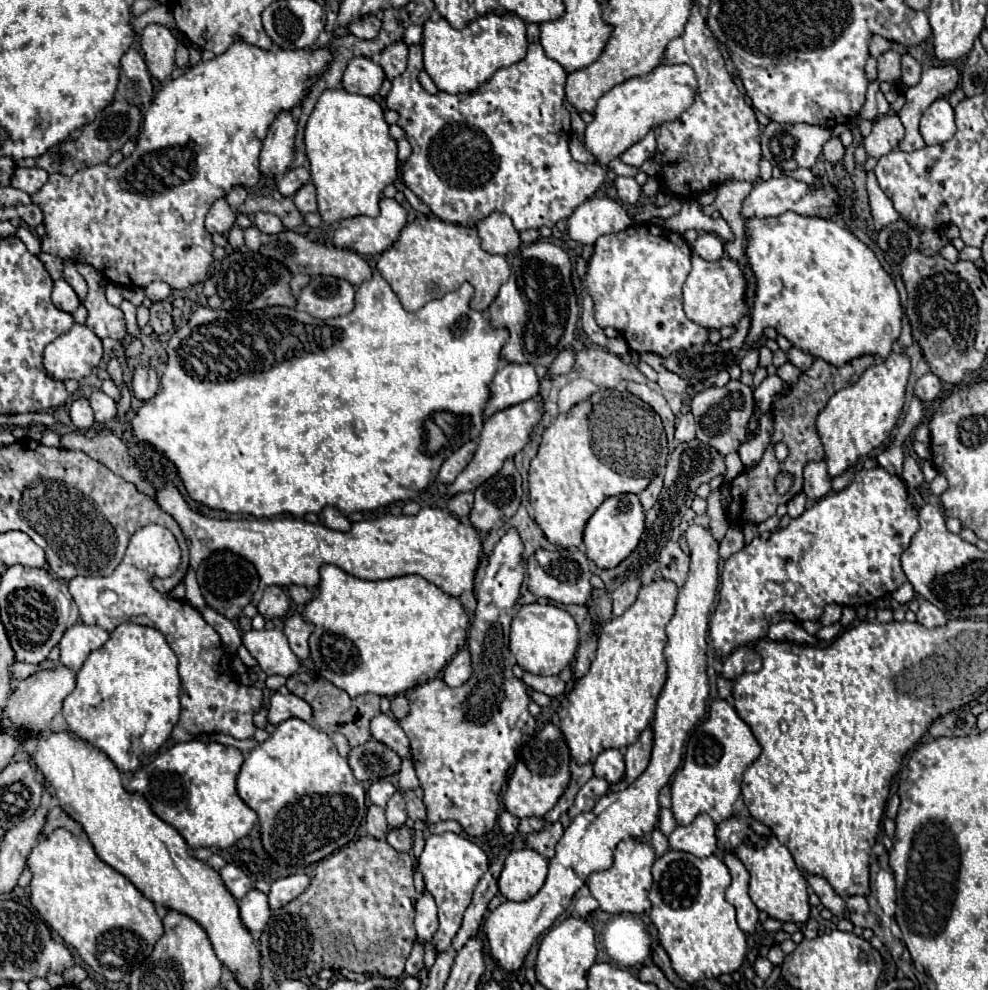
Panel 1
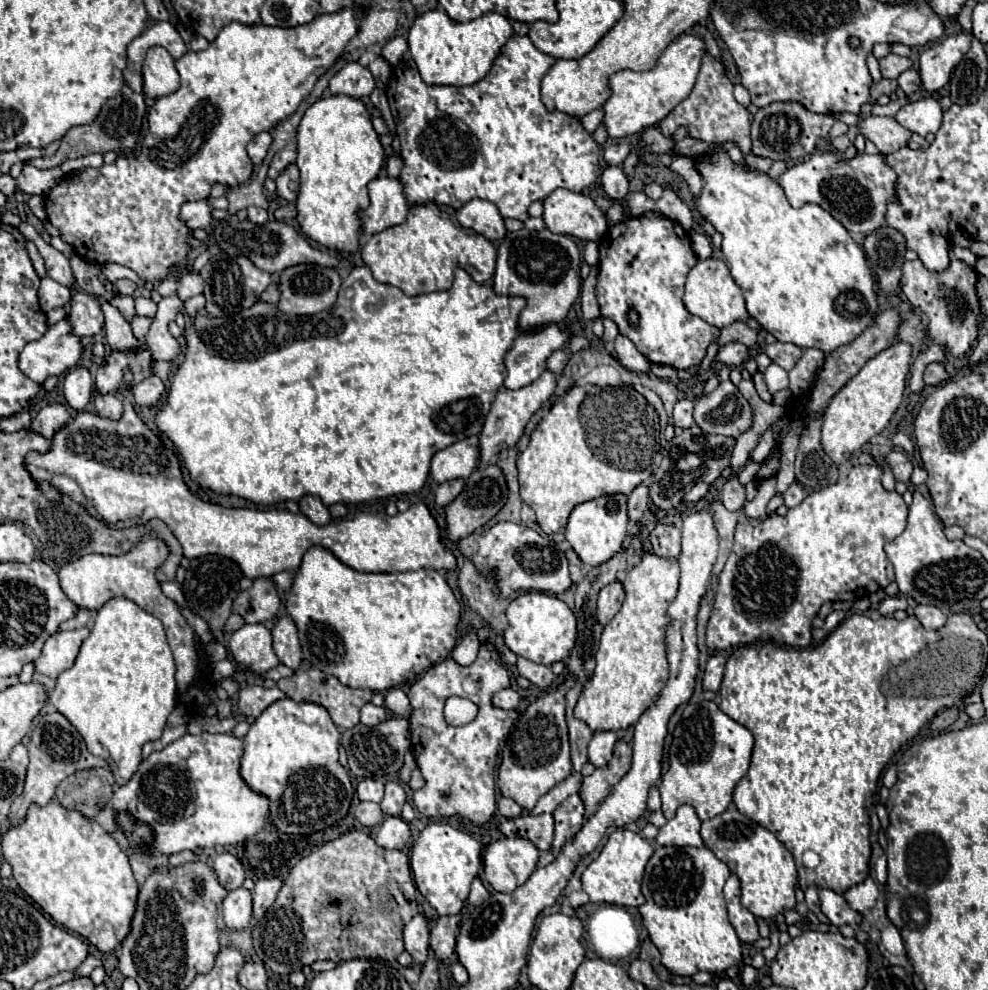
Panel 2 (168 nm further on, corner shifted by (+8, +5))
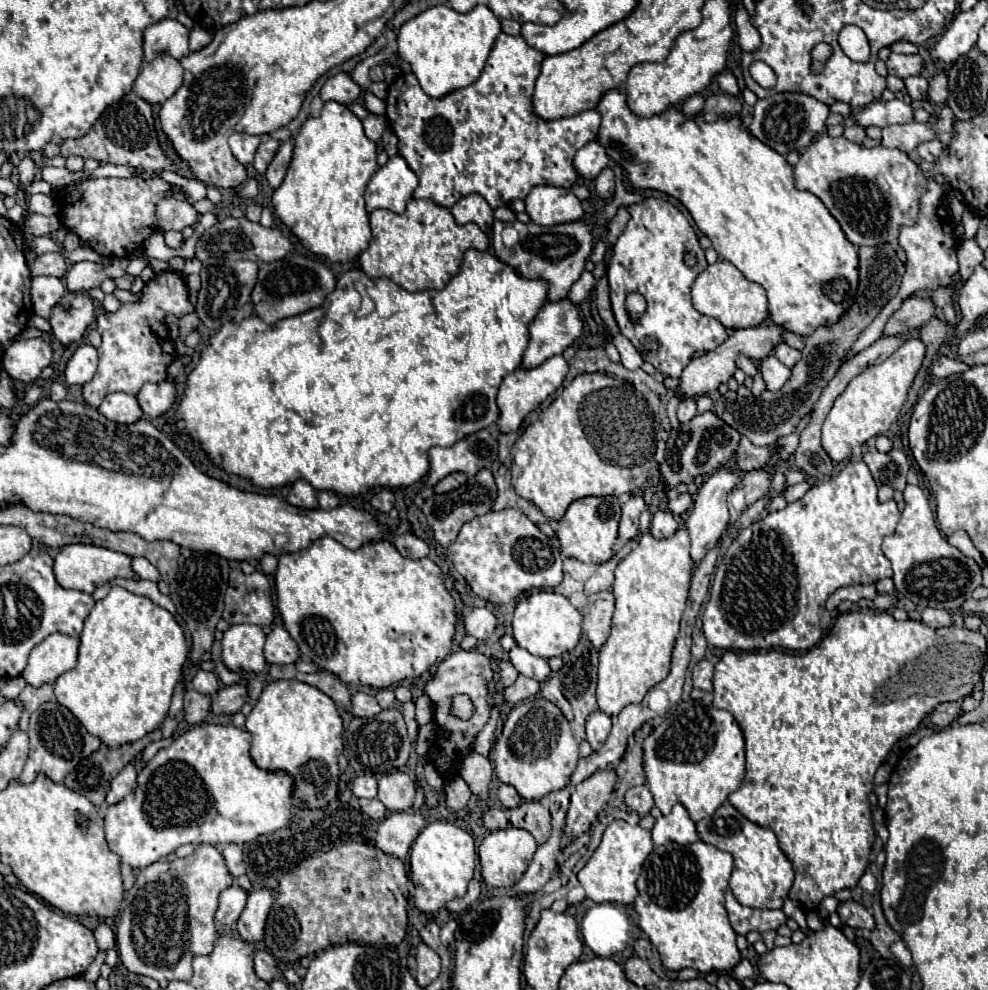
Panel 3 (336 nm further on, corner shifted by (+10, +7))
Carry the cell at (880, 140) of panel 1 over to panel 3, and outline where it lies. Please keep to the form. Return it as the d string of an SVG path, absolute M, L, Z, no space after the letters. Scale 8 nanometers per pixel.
M938 117L928 123L902 123L888 125L882 129L882 145L890 149L902 149L904 153L914 153L920 143L936 139L936 123Z

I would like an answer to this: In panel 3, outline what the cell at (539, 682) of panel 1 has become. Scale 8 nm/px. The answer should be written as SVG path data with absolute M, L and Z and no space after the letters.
M514 645L508 655L510 655L510 663L524 677L530 677L530 679L536 679L536 681L544 681L550 675L550 667L548 667L546 659L536 657L536 655L528 653L526 649L522 649L518 645Z

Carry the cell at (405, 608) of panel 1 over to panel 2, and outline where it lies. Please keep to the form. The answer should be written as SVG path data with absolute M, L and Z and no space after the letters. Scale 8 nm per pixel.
M310 547L294 575L286 599L288 615L298 627L302 657L312 667L334 675L346 687L388 691L418 677L432 665L450 657L456 645L460 603L444 577L436 571L418 569L406 573L360 573L340 563L328 549Z

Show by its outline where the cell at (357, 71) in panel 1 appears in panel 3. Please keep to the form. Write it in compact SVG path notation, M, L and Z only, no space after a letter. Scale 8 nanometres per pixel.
M338 73L334 77L330 77L324 87L320 89L320 99L326 101L336 101L342 105L350 105L356 101L356 97L360 95L360 87L350 79L348 73Z

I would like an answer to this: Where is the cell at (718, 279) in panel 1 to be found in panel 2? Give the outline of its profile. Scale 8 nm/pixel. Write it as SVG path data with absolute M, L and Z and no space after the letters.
M710 257L706 261L698 261L688 277L686 277L686 293L684 293L684 305L686 309L704 319L706 323L722 329L734 321L748 321L748 311L746 311L746 303L744 303L744 293L742 289L734 283L728 265L722 259Z

